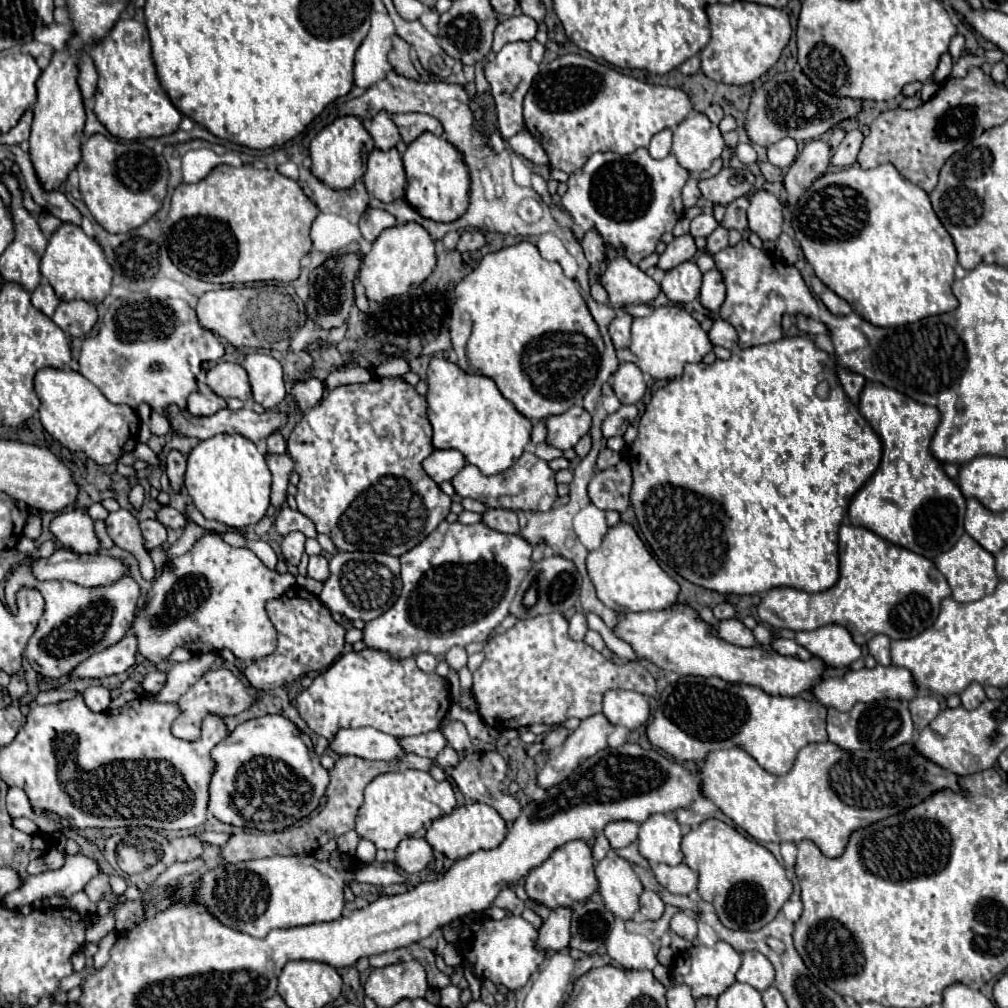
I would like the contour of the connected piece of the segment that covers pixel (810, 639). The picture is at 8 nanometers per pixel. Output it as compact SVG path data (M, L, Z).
M839 624L821 626L811 632L797 632L795 642L819 656L831 668L843 668L861 656L861 648L853 642L847 628Z

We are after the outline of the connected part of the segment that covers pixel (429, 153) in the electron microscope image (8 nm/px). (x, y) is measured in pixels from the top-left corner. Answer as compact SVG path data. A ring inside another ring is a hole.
M423 132L413 140L405 154L403 166L407 172L407 202L423 216L435 222L453 222L465 214L469 208L471 178L463 154L443 136Z

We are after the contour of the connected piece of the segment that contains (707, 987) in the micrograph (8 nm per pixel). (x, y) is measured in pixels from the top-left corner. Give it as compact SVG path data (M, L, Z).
M717 942L711 948L699 944L699 946L683 950L675 956L671 976L673 976L673 982L691 986L693 998L701 998L701 996L717 998L721 992L725 992L735 982L735 974L739 970L739 966L741 966L741 954L727 942Z

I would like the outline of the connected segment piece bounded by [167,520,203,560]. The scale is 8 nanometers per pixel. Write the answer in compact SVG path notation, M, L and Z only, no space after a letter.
M189 520L189 522L187 522L187 526L185 526L185 530L183 530L183 536L181 536L175 544L171 544L171 546L169 546L169 550L167 550L169 560L173 560L173 558L177 558L177 556L185 554L185 552L187 552L187 550L197 542L197 538L199 538L199 536L203 536L203 528Z

